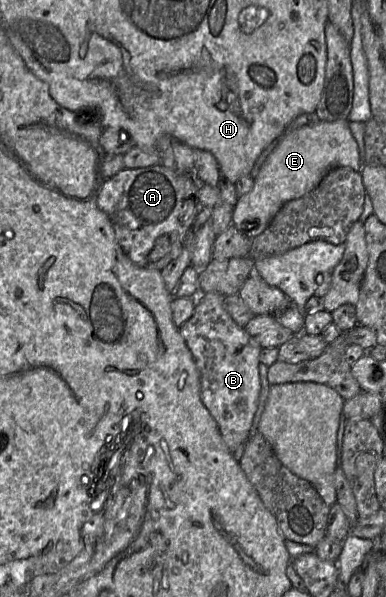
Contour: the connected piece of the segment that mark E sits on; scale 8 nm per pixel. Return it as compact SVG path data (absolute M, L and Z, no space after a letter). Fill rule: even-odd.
M348 119L303 126L274 141L277 146L261 166L251 191L239 197L233 209L231 224L251 240L268 227L285 203L313 191L330 170L336 167L361 170L358 144Z

